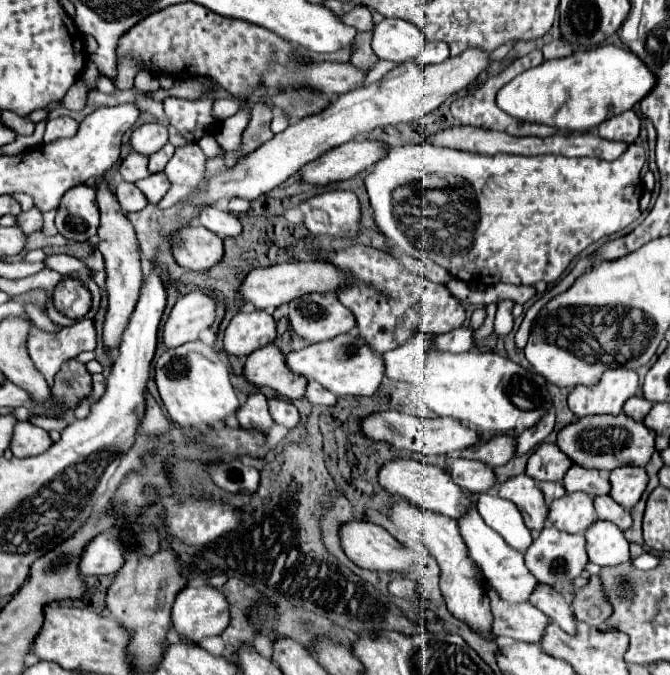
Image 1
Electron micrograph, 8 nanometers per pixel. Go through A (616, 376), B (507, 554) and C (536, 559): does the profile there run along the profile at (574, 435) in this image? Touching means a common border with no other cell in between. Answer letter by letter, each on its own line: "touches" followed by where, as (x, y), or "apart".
A: touches (600, 414)
B: apart
C: apart

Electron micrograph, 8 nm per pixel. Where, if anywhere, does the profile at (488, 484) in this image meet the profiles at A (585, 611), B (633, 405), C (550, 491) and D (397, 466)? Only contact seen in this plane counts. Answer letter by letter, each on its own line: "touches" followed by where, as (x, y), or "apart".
A: apart
B: apart
C: apart
D: touches (457, 483)

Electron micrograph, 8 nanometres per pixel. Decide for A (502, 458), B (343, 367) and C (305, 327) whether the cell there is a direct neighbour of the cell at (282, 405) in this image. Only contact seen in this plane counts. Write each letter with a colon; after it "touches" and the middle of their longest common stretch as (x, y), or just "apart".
A: apart
B: apart
C: apart

